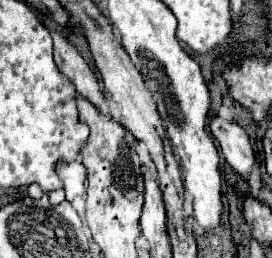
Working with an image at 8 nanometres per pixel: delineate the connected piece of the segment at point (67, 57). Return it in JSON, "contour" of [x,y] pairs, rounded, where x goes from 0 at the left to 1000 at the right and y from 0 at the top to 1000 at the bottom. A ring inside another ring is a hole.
{"contour":[[[199,120],[191,151],[199,151],[199,236],[221,283],[279,337],[279,368],[331,391],[375,438],[375,453],[412,461],[397,376],[368,345],[331,252],[301,229],[301,213],[279,198],[279,182],[243,143]]]}

